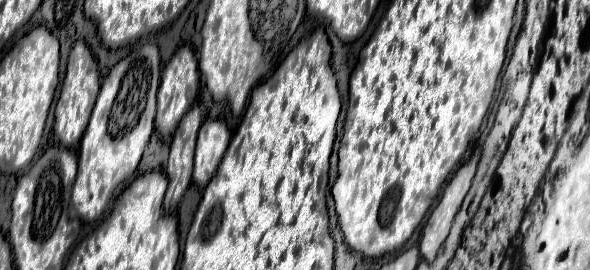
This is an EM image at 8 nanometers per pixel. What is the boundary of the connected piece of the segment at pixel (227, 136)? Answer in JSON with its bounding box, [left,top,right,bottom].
[193,120,231,188]

